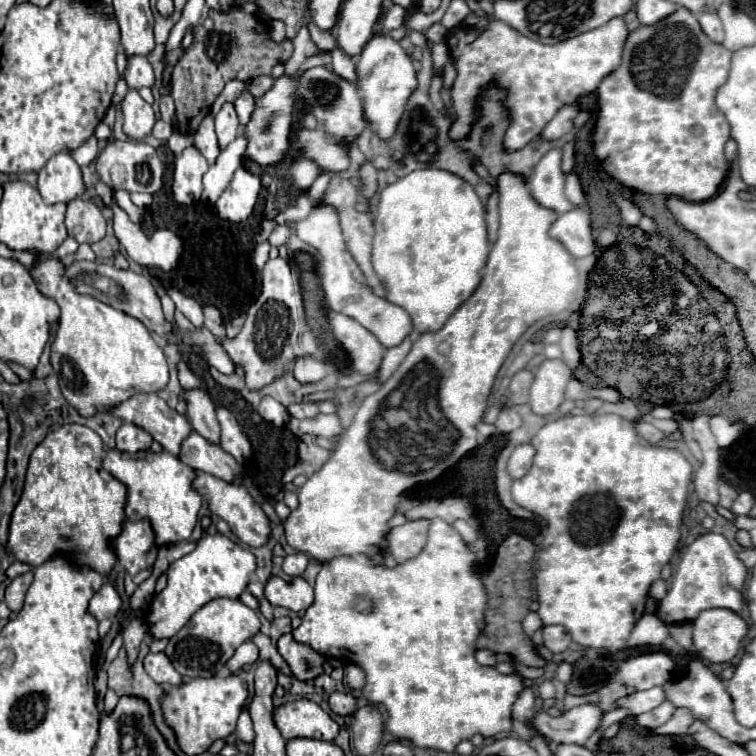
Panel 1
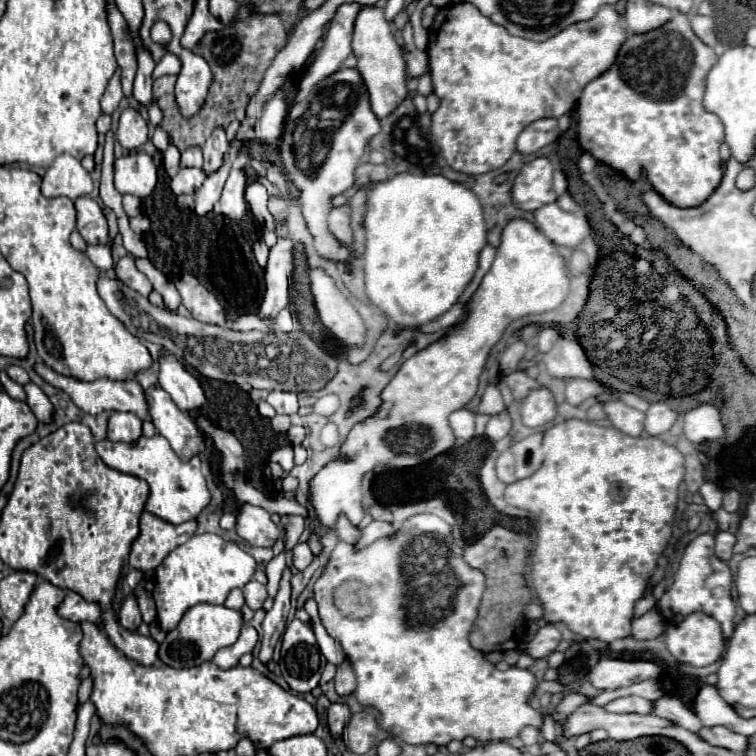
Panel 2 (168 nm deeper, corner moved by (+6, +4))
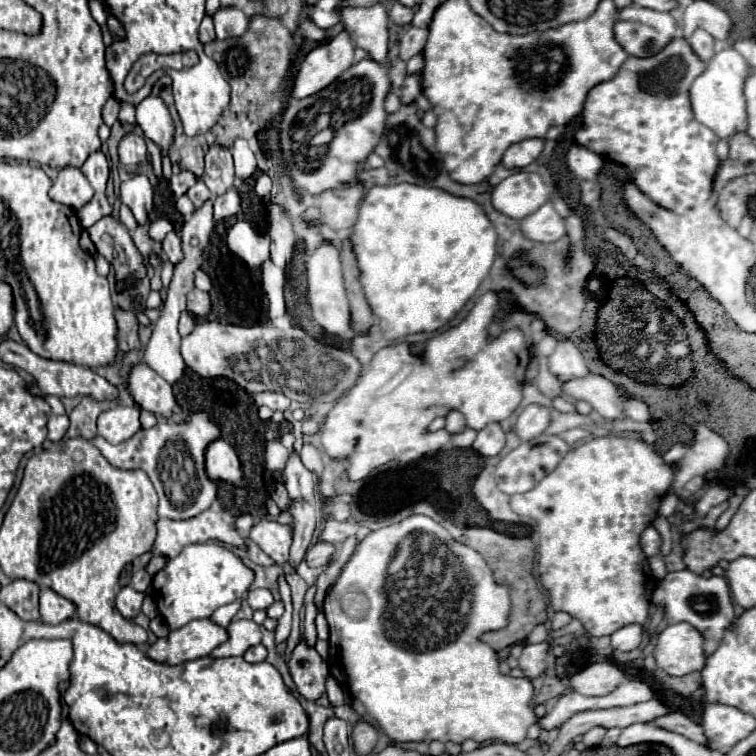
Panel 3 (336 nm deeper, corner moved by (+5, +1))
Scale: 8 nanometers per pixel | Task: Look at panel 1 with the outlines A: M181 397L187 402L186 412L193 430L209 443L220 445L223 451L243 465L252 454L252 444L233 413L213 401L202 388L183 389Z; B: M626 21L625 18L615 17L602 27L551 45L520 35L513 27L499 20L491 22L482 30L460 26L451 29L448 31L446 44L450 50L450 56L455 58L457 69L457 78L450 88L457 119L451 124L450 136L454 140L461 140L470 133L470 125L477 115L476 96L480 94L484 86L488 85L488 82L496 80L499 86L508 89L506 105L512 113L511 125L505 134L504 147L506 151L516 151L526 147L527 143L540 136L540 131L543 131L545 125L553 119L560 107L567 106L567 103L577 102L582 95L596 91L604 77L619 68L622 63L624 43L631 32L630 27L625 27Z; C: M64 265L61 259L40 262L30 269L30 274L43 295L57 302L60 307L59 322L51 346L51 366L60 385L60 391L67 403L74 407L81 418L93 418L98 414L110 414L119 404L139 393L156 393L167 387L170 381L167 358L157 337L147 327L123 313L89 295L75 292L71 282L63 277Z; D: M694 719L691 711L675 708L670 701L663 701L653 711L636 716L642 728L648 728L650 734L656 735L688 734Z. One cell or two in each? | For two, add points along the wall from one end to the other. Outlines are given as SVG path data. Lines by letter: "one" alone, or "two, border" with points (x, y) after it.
A: two, border (214, 401), (214, 413), (220, 430), (220, 444)
B: one
C: one
D: two, border (676, 708), (663, 724), (650, 730)

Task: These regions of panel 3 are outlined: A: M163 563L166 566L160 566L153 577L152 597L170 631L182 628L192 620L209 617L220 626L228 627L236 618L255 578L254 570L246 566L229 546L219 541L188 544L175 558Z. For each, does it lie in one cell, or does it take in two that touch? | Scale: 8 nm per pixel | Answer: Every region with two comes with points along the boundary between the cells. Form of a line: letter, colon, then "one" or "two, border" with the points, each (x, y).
A: two, border (243, 599), (236, 598), (220, 605), (208, 616)

